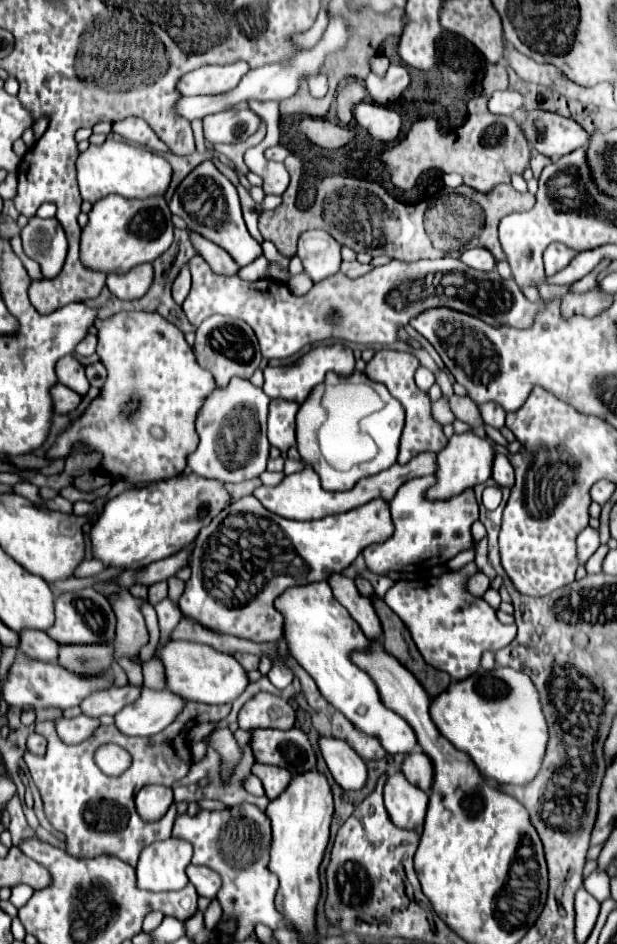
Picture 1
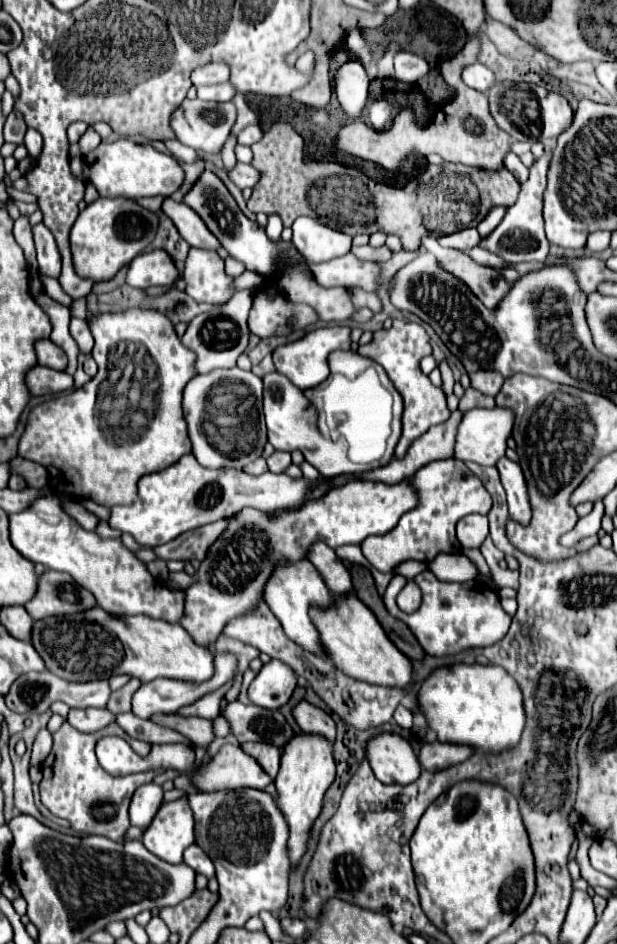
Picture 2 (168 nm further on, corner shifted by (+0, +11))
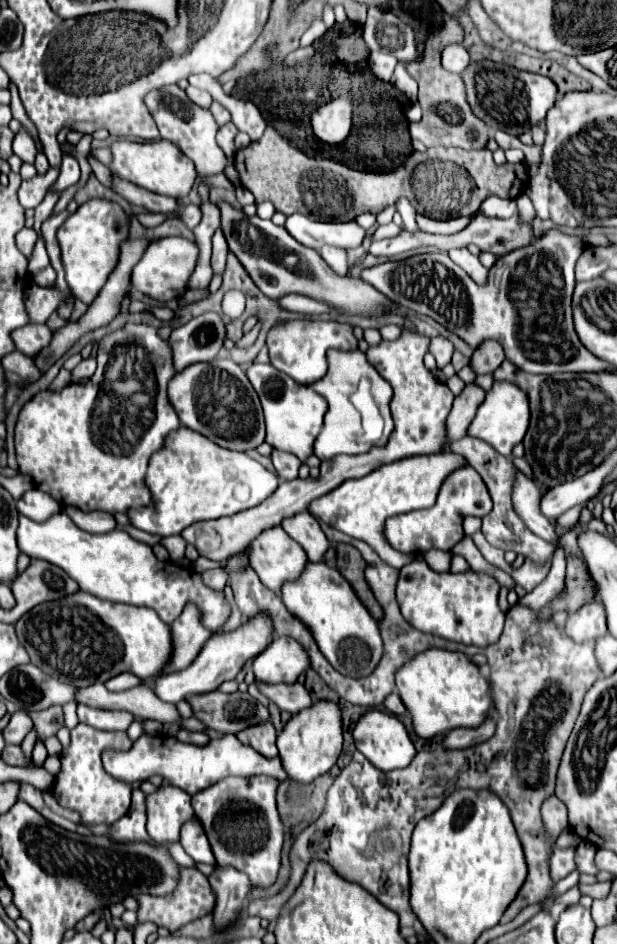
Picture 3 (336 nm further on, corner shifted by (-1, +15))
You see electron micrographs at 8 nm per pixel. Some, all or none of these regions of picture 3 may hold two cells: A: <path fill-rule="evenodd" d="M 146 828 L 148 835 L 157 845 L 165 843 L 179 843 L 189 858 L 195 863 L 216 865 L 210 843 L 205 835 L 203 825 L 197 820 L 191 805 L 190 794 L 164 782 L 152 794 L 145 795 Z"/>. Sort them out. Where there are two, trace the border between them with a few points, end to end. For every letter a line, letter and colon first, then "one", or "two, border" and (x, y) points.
A: two, border (195, 815), (188, 819), (179, 830), (179, 842)

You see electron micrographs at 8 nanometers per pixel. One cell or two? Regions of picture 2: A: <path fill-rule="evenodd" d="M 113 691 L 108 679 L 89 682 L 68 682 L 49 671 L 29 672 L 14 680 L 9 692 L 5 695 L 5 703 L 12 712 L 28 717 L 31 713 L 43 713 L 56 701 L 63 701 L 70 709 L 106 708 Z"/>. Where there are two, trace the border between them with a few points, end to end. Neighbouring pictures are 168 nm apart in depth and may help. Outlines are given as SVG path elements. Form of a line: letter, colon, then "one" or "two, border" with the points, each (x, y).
A: one

